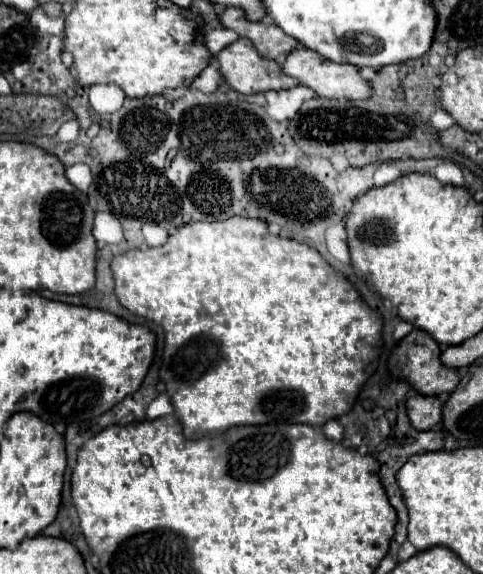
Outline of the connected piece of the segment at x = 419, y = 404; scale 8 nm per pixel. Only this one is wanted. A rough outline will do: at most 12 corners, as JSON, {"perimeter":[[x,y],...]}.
{"perimeter":[[411,394],[407,414],[417,430],[441,422],[443,398]]}

